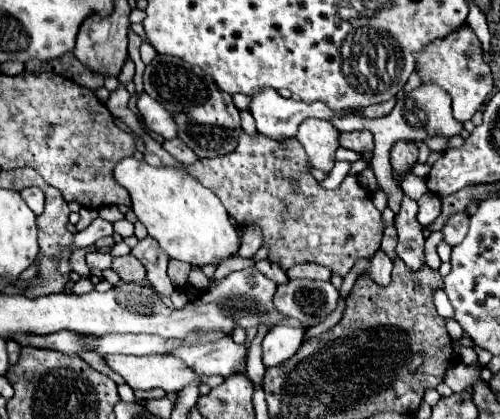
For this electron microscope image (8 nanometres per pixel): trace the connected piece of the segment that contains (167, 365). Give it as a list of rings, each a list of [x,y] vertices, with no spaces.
[[[111,354],[105,358],[105,362],[125,378],[125,382],[133,388],[133,390],[151,390],[151,388],[163,388],[165,392],[179,392],[185,386],[197,382],[197,384],[207,384],[209,388],[215,388],[223,382],[223,376],[201,376],[197,374],[191,366],[185,366],[185,362],[181,362],[181,358],[177,356],[123,356],[123,354]]]

